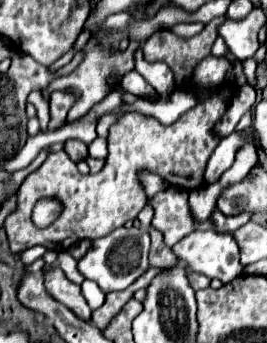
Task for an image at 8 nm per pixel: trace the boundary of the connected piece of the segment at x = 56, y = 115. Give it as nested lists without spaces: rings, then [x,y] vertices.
[[[60,90],[50,94],[50,122],[48,122],[48,130],[56,130],[56,128],[66,124],[66,112],[70,110],[70,106],[76,100],[78,98],[70,98],[70,94],[60,92]]]

